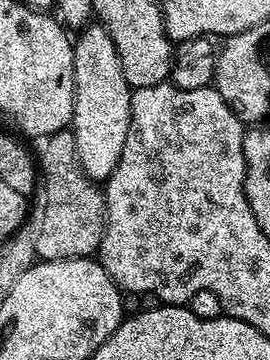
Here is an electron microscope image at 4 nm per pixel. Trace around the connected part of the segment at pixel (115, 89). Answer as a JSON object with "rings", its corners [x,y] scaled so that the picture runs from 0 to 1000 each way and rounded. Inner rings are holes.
{"rings":[[[363,61],[326,67],[274,103],[270,228],[278,292],[256,356],[278,372],[285,439],[337,500],[393,506],[448,439],[463,372],[478,372],[493,247],[463,228],[463,206],[448,206],[448,161],[433,161],[419,106]]]}

